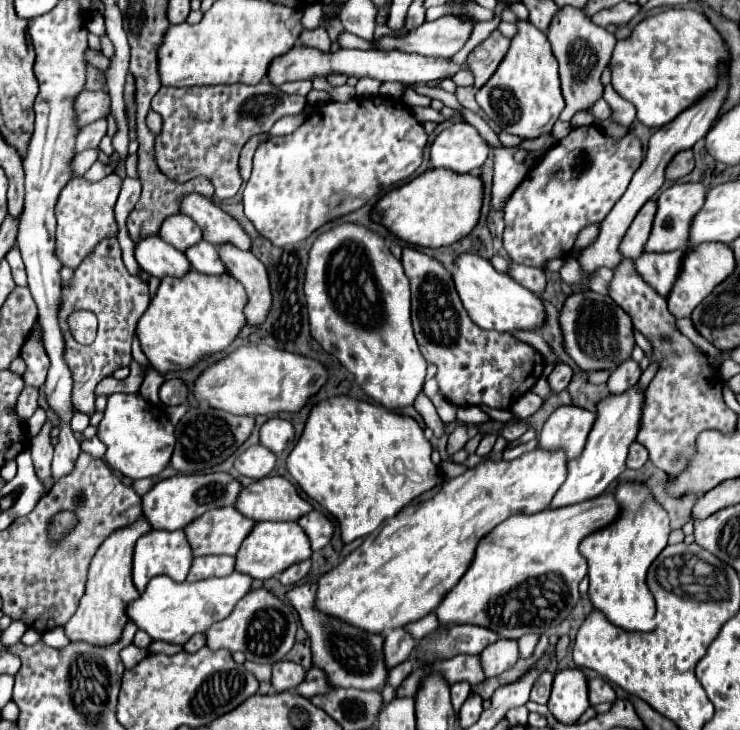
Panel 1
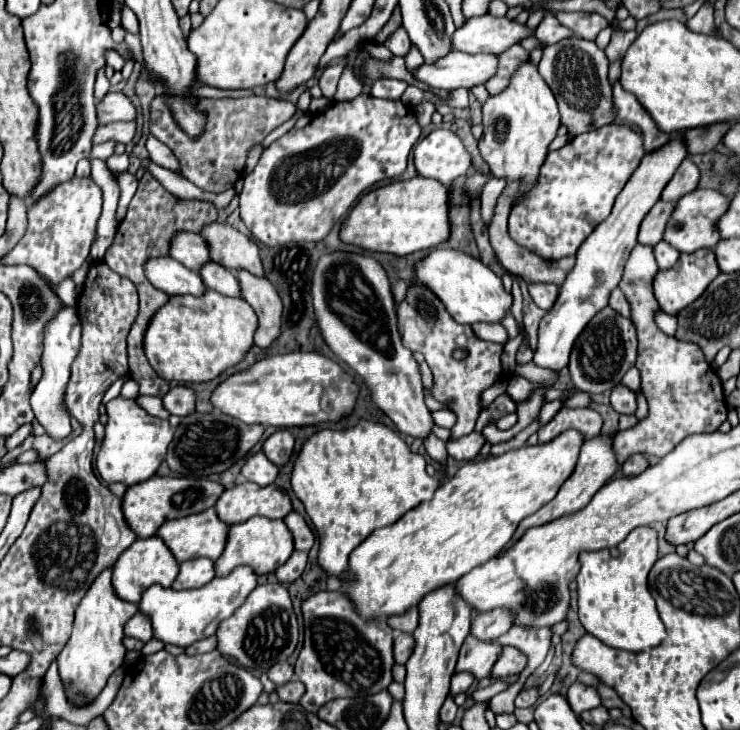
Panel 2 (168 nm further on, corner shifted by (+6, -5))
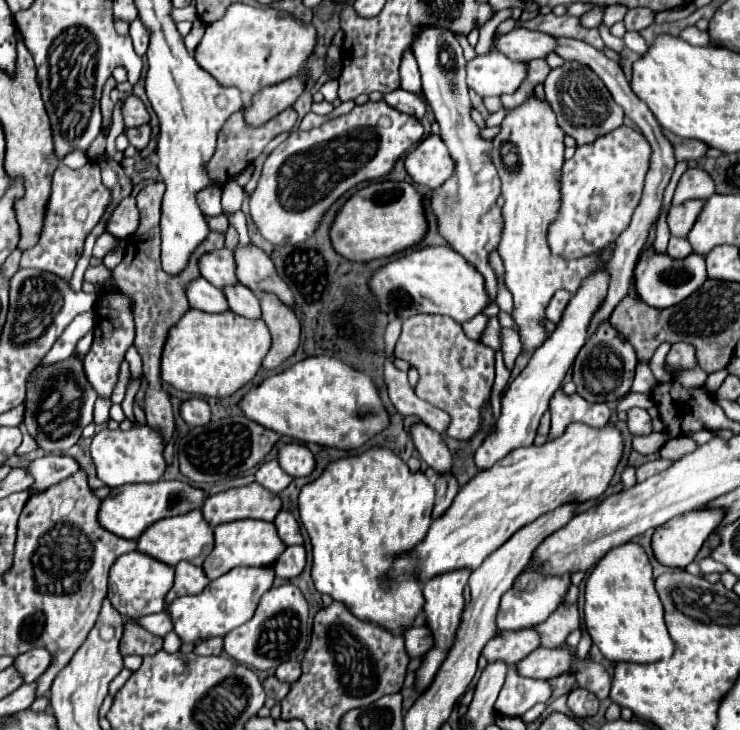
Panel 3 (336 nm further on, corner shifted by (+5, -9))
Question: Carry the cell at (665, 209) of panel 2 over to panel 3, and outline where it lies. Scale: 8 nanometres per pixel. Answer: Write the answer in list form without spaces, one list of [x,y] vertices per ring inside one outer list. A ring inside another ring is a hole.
[[[700,199],[698,201],[686,201],[686,203],[678,205],[678,207],[672,205],[670,211],[668,211],[668,217],[666,217],[670,235],[672,237],[686,237],[690,227],[694,225],[702,205],[704,205],[704,201],[700,201]]]

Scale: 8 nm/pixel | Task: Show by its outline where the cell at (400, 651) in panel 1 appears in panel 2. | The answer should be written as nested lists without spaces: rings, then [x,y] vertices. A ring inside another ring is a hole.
[[[399,633],[395,635],[395,661],[397,663],[407,663],[415,647],[415,639],[409,633]]]

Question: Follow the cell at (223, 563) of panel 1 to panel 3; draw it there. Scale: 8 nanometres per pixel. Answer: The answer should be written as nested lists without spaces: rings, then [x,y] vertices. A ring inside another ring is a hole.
[[[178,563],[176,565],[176,579],[172,589],[166,595],[166,601],[172,601],[182,595],[198,595],[204,591],[204,587],[210,583],[202,567],[196,567],[192,563]]]

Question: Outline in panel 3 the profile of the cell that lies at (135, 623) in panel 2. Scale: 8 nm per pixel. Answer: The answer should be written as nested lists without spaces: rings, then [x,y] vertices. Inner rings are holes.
[[[152,613],[152,615],[144,615],[140,619],[134,619],[142,629],[150,631],[152,635],[164,637],[166,633],[172,631],[170,627],[170,619],[166,619],[166,613]]]

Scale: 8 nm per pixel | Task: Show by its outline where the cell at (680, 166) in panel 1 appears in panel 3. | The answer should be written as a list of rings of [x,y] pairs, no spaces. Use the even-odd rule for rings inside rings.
[[[688,167],[680,177],[672,203],[680,205],[688,199],[708,199],[712,195],[714,195],[714,181],[710,179],[710,175],[700,167]]]

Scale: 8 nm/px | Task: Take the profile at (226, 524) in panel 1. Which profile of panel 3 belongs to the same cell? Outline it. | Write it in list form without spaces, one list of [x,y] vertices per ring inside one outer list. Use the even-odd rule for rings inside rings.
[[[190,511],[190,515],[180,515],[174,519],[162,519],[154,527],[148,527],[144,535],[138,539],[138,549],[146,555],[154,555],[154,559],[176,565],[180,561],[188,561],[192,565],[202,565],[204,559],[214,549],[214,529],[202,517],[202,511]]]

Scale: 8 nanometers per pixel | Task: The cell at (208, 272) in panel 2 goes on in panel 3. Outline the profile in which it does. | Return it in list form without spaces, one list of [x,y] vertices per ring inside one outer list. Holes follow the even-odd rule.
[[[242,283],[226,285],[226,287],[222,287],[222,293],[226,295],[226,301],[228,301],[228,305],[230,305],[230,309],[234,313],[250,317],[250,319],[258,319],[260,317],[258,297],[248,287],[244,287]]]

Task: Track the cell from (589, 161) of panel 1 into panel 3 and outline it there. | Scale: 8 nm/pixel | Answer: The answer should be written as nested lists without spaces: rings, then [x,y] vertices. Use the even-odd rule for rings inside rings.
[[[626,125],[598,137],[594,143],[576,147],[576,155],[564,161],[560,169],[560,209],[554,223],[548,227],[548,245],[552,253],[560,255],[562,259],[580,259],[618,239],[618,235],[626,229],[626,223],[630,223],[630,215],[638,205],[638,195],[642,195],[648,163],[650,143],[646,143],[646,137],[638,129]]]

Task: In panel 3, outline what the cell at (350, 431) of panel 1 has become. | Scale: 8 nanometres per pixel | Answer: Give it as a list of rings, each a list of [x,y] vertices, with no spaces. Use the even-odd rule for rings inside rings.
[[[370,447],[360,455],[330,463],[322,475],[304,485],[298,495],[300,519],[312,539],[314,587],[320,593],[348,605],[358,619],[374,621],[376,625],[402,635],[422,611],[422,587],[416,579],[400,577],[396,583],[392,583],[392,587],[386,587],[386,591],[378,591],[378,581],[386,575],[394,555],[406,553],[414,549],[418,541],[422,541],[432,521],[432,507],[434,485],[428,481],[428,477],[422,471],[410,471],[410,467],[386,447]]]

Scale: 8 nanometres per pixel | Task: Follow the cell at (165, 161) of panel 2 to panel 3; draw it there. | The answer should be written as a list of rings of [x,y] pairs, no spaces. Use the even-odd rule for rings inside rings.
[[[216,185],[200,189],[200,191],[198,191],[198,195],[196,195],[198,207],[200,207],[206,215],[220,215],[220,213],[222,213],[220,193],[222,193],[222,189],[220,189],[220,187],[216,187]]]

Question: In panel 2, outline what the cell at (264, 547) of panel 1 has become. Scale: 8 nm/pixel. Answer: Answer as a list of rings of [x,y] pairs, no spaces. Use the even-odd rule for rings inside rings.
[[[253,517],[247,519],[245,523],[237,523],[231,525],[231,529],[227,531],[227,543],[225,543],[225,551],[223,555],[215,561],[215,575],[223,577],[229,575],[229,571],[233,571],[239,565],[249,565],[255,569],[257,575],[265,575],[265,573],[273,573],[279,565],[283,565],[289,555],[293,553],[293,537],[291,531],[287,529],[287,525],[283,521],[275,521],[275,519],[265,519],[265,517]]]

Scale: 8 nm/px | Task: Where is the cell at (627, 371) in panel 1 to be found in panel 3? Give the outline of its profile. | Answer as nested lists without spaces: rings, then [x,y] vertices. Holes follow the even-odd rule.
[[[632,407],[626,411],[628,415],[628,429],[632,435],[646,435],[652,431],[652,419],[650,415],[646,413],[646,409],[640,409],[640,407]]]

